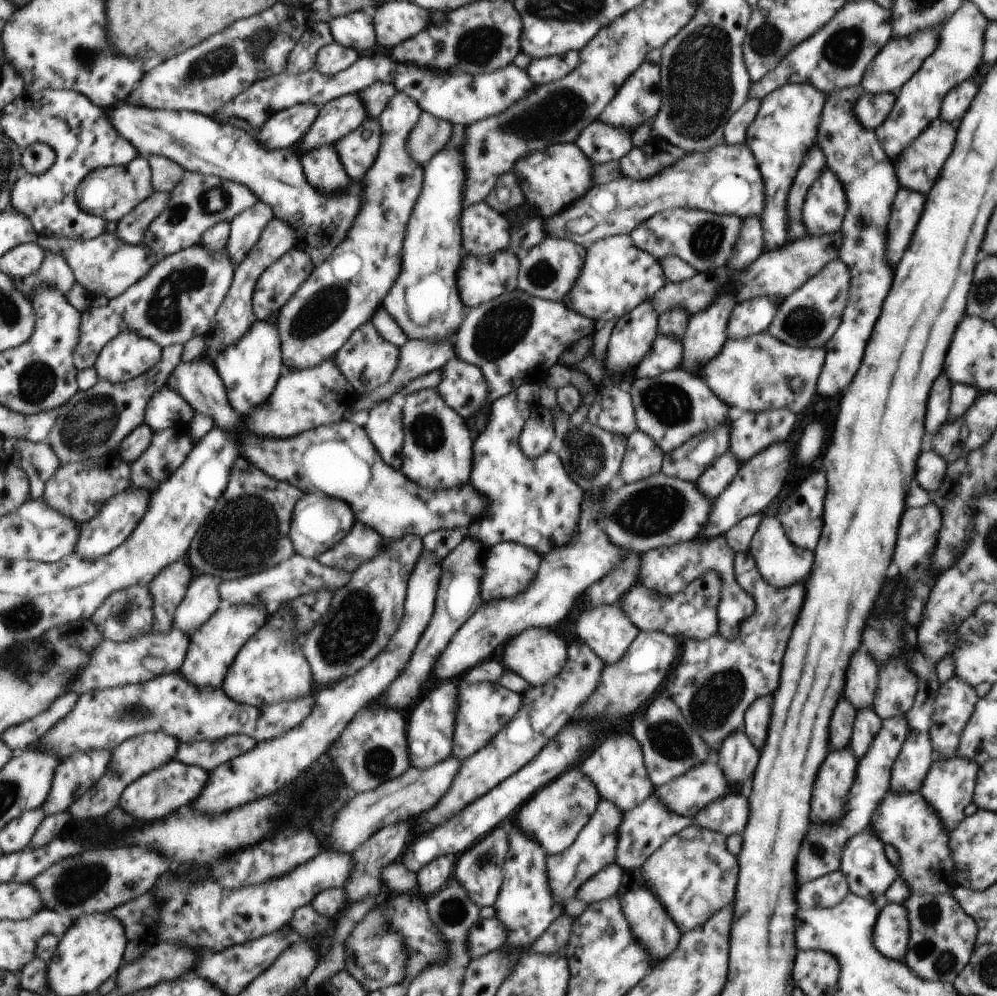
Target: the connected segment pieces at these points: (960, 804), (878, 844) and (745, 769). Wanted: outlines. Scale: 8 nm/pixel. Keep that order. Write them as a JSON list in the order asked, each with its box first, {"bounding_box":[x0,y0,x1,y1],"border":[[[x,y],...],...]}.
[{"bounding_box":[919,756,980,832],"border":[[[956,756],[951,759],[934,760],[923,780],[919,793],[932,805],[950,832],[962,822],[965,808],[973,802],[979,768],[980,765],[976,761],[966,757]]]},{"bounding_box":[840,827,899,898],"border":[[[870,827],[853,836],[845,844],[840,871],[844,873],[851,892],[864,898],[884,895],[899,877],[898,868],[886,856],[884,842],[876,834],[870,832]]]},{"bounding_box":[717,732,760,788],"border":[[[742,732],[726,737],[717,753],[720,756],[718,766],[734,788],[740,788],[742,784],[752,780],[754,768],[760,760],[760,752],[750,744],[750,740]]]}]

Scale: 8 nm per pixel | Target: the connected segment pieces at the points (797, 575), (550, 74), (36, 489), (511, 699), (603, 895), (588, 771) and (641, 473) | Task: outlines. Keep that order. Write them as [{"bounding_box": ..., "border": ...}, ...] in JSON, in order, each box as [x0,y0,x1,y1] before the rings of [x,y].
[{"bounding_box":[748,514,814,588],"border":[[[774,514],[762,515],[748,551],[754,558],[761,577],[776,588],[788,588],[792,584],[802,582],[814,564],[814,554],[808,550],[798,550],[798,546],[790,542]]]},{"bounding_box":[525,51,579,86],"border":[[[570,51],[548,58],[532,59],[525,71],[534,86],[540,86],[564,78],[577,68],[579,62],[579,52]]]},{"bounding_box":[3,438,61,500],"border":[[[3,438],[3,458],[29,475],[34,500],[42,499],[48,479],[61,466],[55,450],[46,442]]]},{"bounding_box":[453,682,522,761],"border":[[[462,682],[458,686],[458,710],[453,732],[453,754],[460,761],[485,747],[520,710],[522,697],[499,683]]]},{"bounding_box":[576,862,623,904],"border":[[[616,862],[606,865],[579,887],[576,897],[590,904],[616,896],[614,890],[620,886],[623,872]]]},{"bounding_box":[581,732,654,813],"border":[[[614,732],[614,736],[608,736],[582,762],[581,771],[595,784],[601,798],[615,804],[623,813],[642,804],[654,791],[645,767],[642,747],[630,734]]]},{"bounding_box":[618,429,665,484],"border":[[[640,429],[627,437],[627,449],[618,481],[626,484],[653,477],[661,472],[665,452]]]}]

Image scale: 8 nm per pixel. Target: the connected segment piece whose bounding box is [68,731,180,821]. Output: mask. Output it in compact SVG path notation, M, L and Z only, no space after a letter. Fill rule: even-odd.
M162 731L157 733L146 733L137 737L129 738L120 747L112 750L113 758L109 762L108 770L101 776L94 788L88 789L80 795L78 801L74 801L68 810L72 820L86 821L87 819L102 819L114 810L124 795L124 790L145 774L160 769L174 760L180 742L177 738L167 735Z

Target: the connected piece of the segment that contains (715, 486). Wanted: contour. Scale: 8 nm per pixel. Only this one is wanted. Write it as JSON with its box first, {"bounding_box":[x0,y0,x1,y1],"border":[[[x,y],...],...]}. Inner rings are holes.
{"bounding_box":[695,452,738,501],"border":[[[726,452],[700,475],[695,485],[707,499],[713,501],[734,480],[736,474],[738,474],[738,462],[734,462],[732,454]]]}

